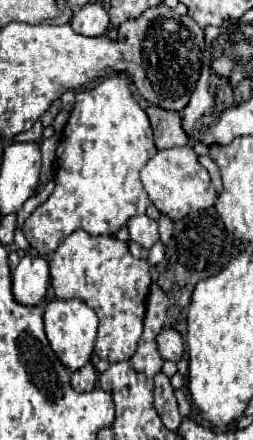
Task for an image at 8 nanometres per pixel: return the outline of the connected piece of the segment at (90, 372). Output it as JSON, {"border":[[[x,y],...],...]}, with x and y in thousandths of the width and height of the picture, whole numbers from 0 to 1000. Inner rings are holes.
{"border":[[[348,823],[332,836],[285,850],[285,882],[308,891],[348,891],[379,882],[379,864],[387,864],[387,845],[364,832],[364,823]]]}

